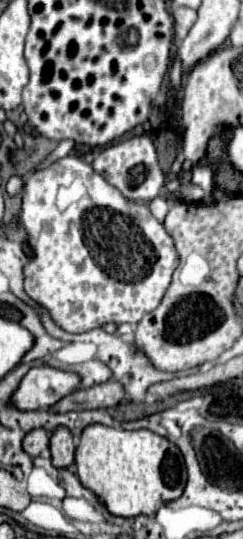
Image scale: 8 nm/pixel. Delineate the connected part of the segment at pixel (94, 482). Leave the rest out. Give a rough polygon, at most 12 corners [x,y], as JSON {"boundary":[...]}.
{"boundary":[[149,429],[51,435],[111,515],[155,515],[187,483],[181,451]]}

